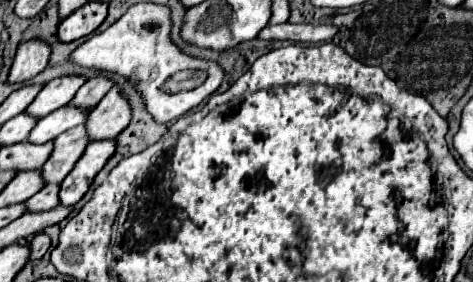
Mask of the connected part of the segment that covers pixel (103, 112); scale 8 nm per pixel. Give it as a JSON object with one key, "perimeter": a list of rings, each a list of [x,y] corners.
{"perimeter":[[[114,86],[88,116],[86,120],[88,136],[92,140],[116,138],[122,130],[126,130],[130,120],[132,120],[132,108],[128,104],[128,98],[120,90],[120,86]]]}

